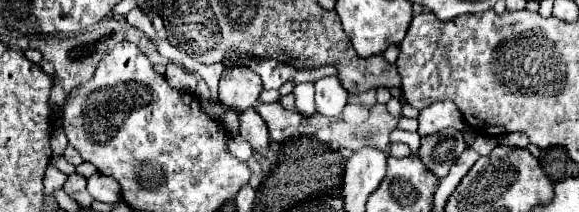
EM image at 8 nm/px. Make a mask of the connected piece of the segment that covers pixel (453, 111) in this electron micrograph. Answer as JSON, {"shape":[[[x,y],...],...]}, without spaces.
{"shape":[[[439,100],[437,104],[429,104],[427,108],[421,110],[419,114],[419,134],[435,134],[445,128],[465,128],[465,120],[457,106],[451,100]]]}

